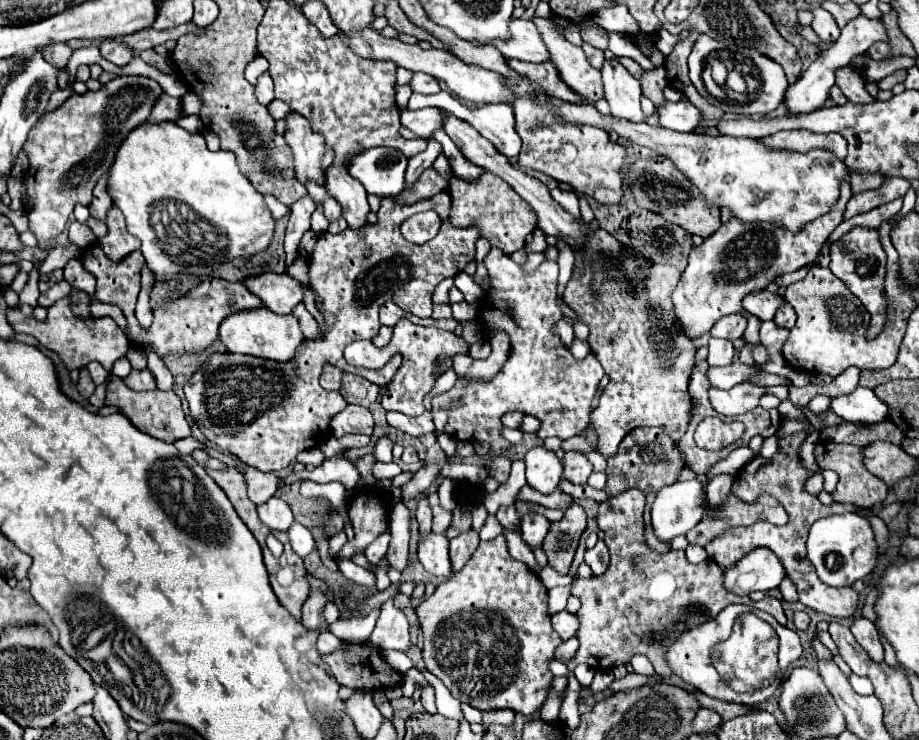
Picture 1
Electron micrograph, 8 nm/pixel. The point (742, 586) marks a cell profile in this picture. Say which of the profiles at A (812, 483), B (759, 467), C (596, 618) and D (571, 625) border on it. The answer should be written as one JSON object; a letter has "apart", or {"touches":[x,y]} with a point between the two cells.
{"A":"apart","B":{"touches":[764,547]},"C":{"touches":[727,589]},"D":"apart"}

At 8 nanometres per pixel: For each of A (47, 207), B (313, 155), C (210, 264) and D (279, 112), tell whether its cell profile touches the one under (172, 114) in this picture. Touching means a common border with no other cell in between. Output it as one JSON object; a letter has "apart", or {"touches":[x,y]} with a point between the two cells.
{"A":{"touches":[154,104]},"B":"apart","C":{"touches":[161,121]},"D":"apart"}

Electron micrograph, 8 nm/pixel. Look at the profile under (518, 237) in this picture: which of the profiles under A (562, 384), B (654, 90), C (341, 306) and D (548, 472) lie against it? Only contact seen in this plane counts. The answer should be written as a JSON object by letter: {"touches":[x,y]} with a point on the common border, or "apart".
{"A":{"touches":[501,250]},"B":"apart","C":{"touches":[454,226]},"D":"apart"}

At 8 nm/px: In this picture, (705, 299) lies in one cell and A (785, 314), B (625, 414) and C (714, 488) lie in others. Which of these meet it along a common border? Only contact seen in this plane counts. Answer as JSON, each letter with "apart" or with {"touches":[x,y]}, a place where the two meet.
{"A":"apart","B":{"touches":[673,313]},"C":"apart"}

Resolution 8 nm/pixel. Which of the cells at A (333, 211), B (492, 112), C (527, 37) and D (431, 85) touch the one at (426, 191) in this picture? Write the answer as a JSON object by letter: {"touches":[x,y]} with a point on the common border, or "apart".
{"A":"apart","B":"apart","C":"apart","D":"apart"}

